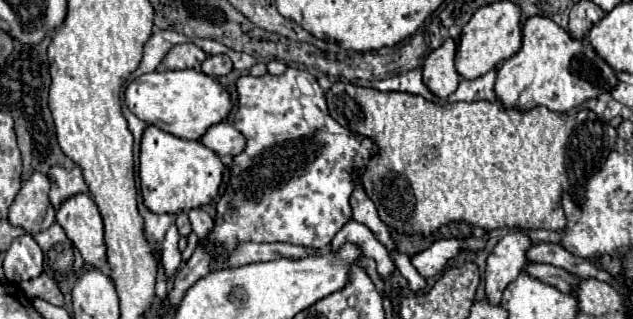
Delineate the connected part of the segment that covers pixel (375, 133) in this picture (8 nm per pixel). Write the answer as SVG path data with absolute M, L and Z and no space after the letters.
M336 81L332 85L332 89L328 89L328 109L330 115L342 125L348 127L350 131L364 135L368 139L372 139L378 147L380 147L380 155L372 157L364 177L362 177L362 185L366 195L372 199L372 203L378 209L378 215L382 219L384 225L392 227L398 233L406 233L406 235L432 235L438 227L448 225L448 223L468 223L472 227L482 227L484 231L492 231L492 229L500 229L500 227L518 227L518 229L548 229L548 231L562 231L566 227L566 215L562 211L562 193L574 193L574 203L582 203L582 191L586 187L586 179L590 175L594 175L594 171L598 171L598 167L602 167L602 163L606 161L606 155L610 155L610 151L614 151L616 145L616 129L612 125L608 125L608 121L600 119L594 111L590 109L582 109L580 117L578 113L556 113L550 111L546 107L534 107L530 111L518 111L518 109L504 109L500 101L476 101L476 103L466 103L466 101L458 101L458 103L448 103L448 105L434 105L426 99L422 99L420 95L410 95L410 93L382 93L376 89L366 89L366 87L356 87L352 83L346 81Z

